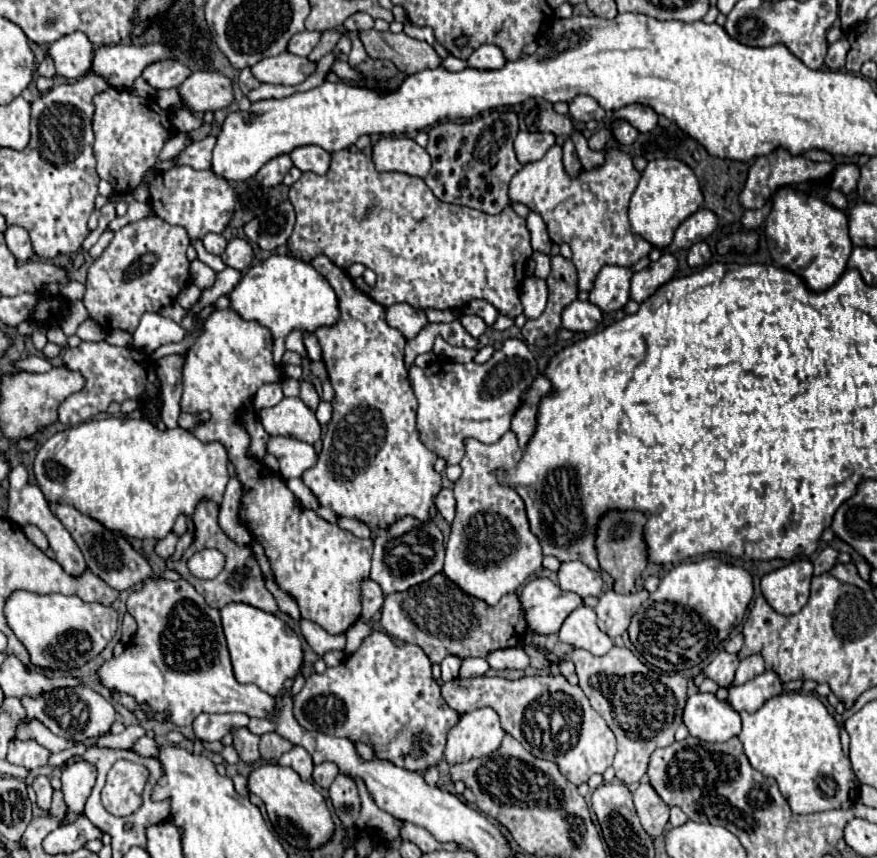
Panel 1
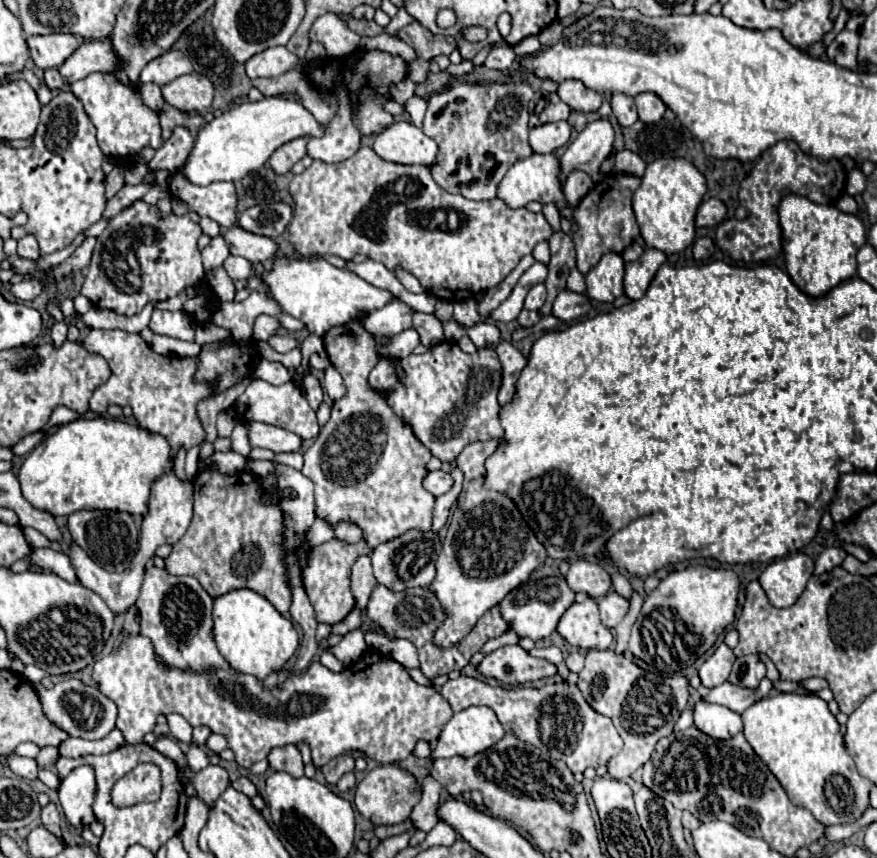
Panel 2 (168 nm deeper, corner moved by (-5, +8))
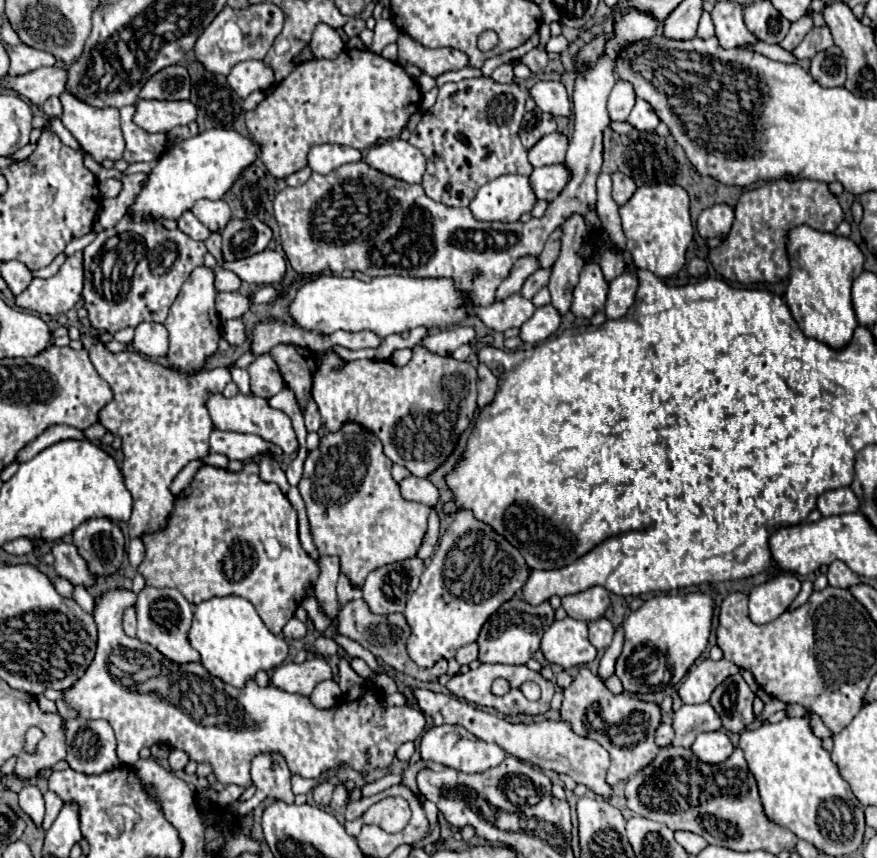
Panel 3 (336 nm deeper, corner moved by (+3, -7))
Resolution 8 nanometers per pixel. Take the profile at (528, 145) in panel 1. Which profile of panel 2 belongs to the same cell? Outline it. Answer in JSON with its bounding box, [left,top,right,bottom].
[530,121,570,153]

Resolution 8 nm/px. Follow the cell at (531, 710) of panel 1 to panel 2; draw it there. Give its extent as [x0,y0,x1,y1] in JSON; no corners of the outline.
[440,675,622,773]

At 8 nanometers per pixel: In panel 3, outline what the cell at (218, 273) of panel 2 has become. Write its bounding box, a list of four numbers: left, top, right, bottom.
[216,292,250,320]

